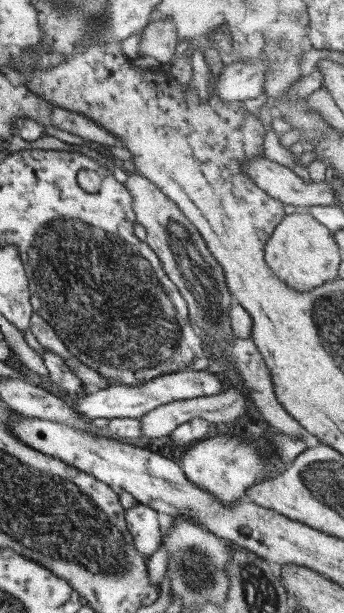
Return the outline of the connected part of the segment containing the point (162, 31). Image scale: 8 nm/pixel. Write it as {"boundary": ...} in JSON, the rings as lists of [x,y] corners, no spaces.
{"boundary":[[[159,19],[142,29],[140,57],[154,57],[160,65],[169,63],[178,45],[177,31],[171,19]]]}

